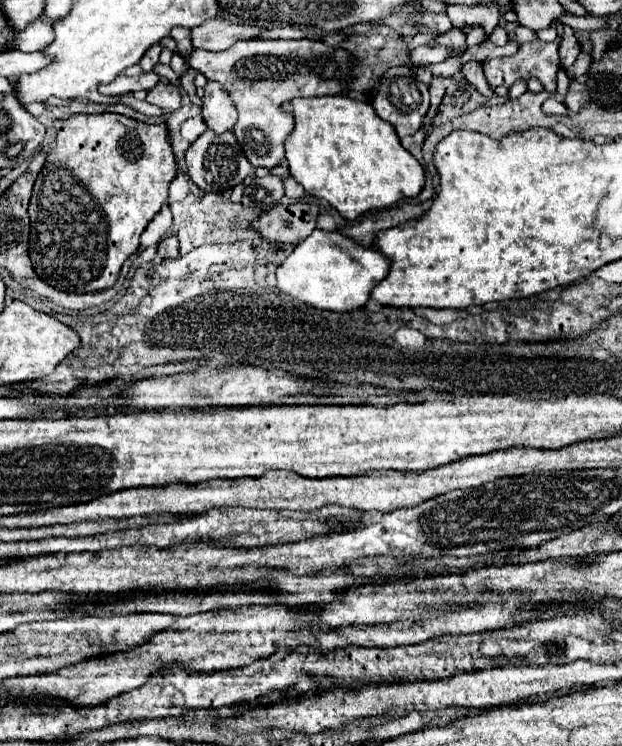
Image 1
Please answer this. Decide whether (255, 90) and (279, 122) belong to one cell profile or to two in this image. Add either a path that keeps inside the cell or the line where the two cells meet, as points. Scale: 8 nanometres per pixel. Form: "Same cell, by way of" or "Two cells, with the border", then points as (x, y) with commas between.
Same cell, by way of (266, 105)

